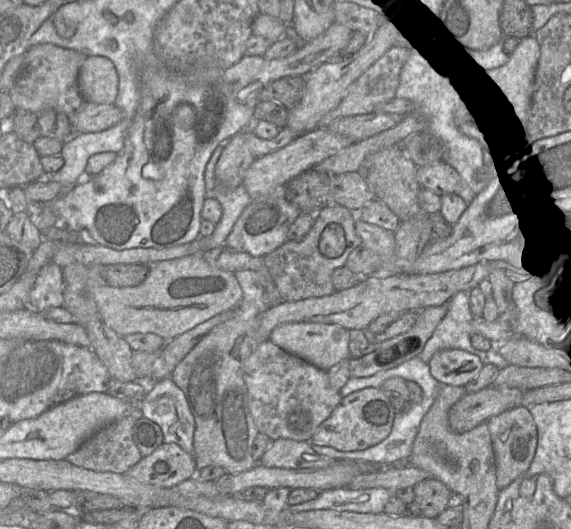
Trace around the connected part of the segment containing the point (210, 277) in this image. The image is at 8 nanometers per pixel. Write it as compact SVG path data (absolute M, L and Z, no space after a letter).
M202 254L158 262L141 284L132 287L110 286L100 277L100 266L90 266L87 291L105 325L120 336L154 333L166 341L235 308L243 296L235 273L210 266Z

